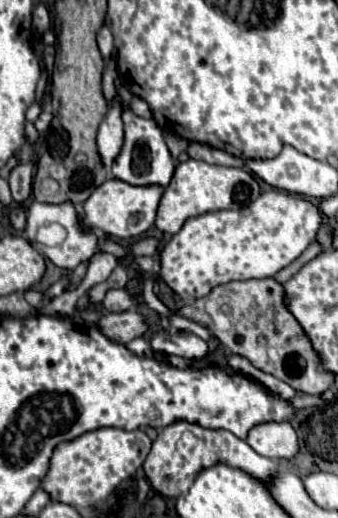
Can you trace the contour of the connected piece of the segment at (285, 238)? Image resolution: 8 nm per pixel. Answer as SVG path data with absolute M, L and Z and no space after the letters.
M270 189L244 209L214 211L188 219L180 233L162 249L160 273L184 301L204 297L212 287L230 281L272 277L316 241L320 223L322 213L316 205L298 195Z

